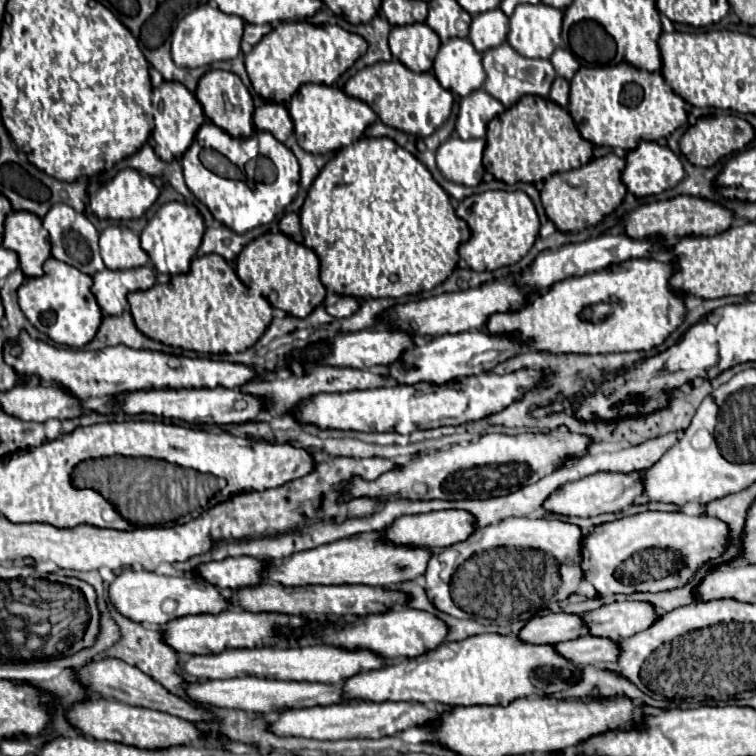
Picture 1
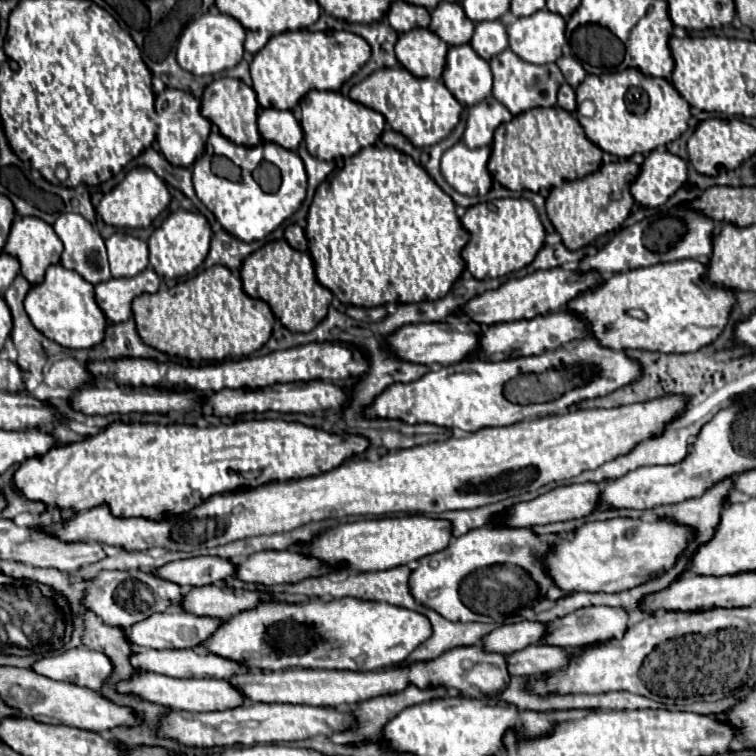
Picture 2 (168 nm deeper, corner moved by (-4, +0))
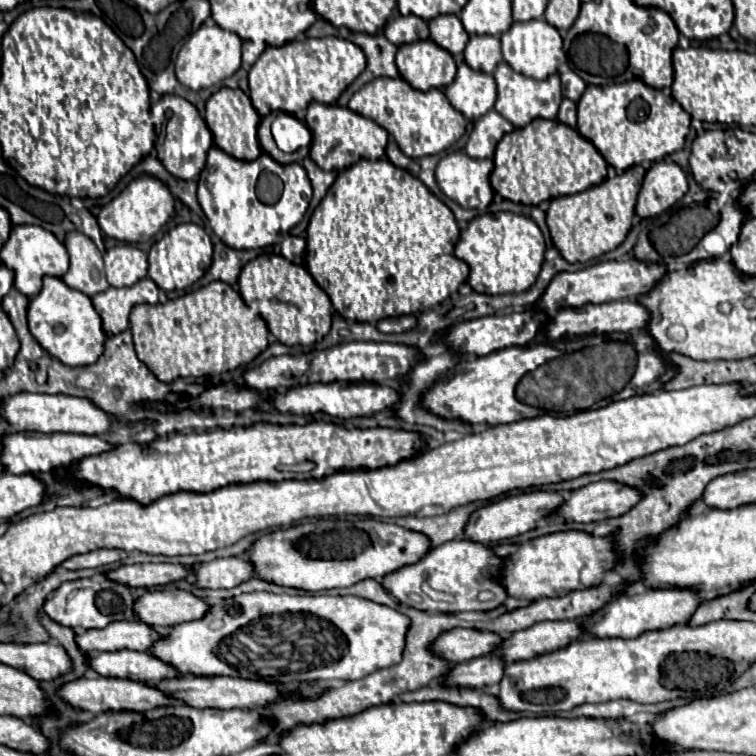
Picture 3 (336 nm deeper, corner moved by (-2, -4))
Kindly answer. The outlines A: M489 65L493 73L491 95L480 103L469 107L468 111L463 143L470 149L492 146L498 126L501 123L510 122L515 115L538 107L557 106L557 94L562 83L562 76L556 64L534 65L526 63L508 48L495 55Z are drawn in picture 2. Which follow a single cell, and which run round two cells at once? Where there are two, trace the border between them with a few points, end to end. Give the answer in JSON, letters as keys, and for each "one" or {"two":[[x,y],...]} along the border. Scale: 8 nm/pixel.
{"A":{"two":[[491,95],[502,104],[513,115]]}}

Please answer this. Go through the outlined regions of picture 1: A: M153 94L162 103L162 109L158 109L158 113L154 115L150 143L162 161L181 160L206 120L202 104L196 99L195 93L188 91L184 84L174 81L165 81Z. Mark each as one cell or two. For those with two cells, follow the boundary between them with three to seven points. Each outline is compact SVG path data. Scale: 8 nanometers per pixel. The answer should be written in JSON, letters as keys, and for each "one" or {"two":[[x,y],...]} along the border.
{"A":"one"}

